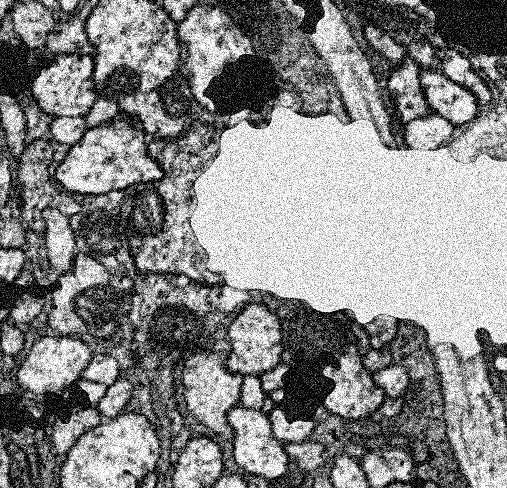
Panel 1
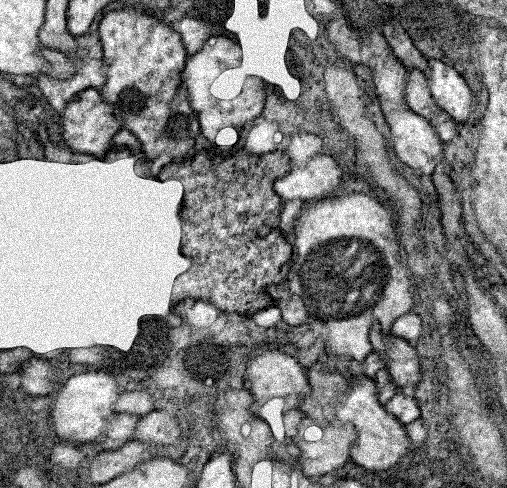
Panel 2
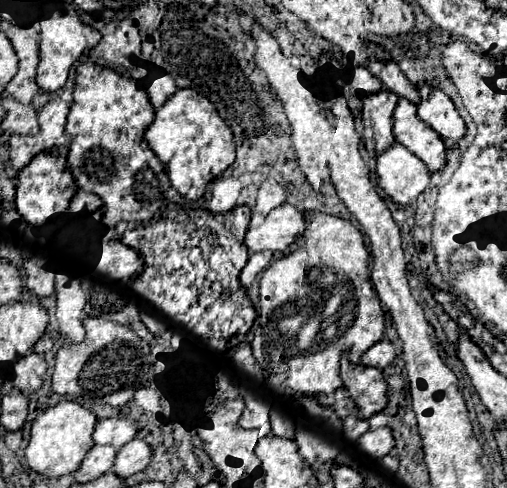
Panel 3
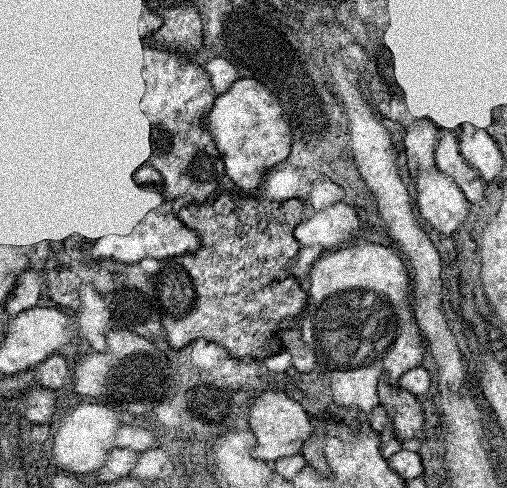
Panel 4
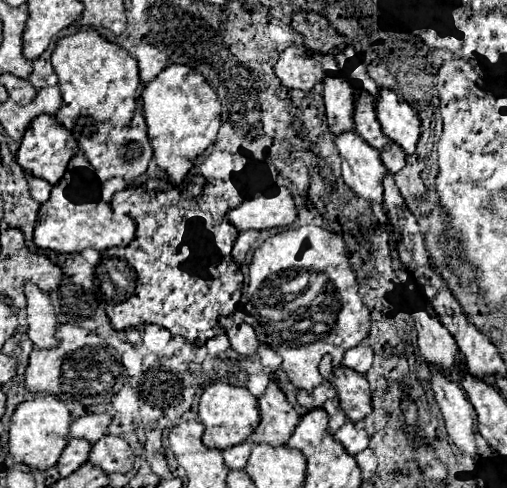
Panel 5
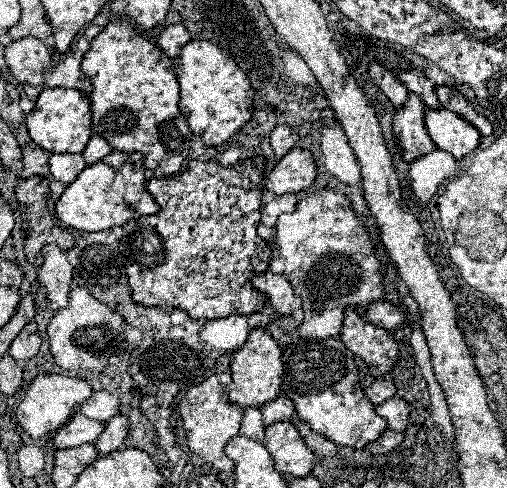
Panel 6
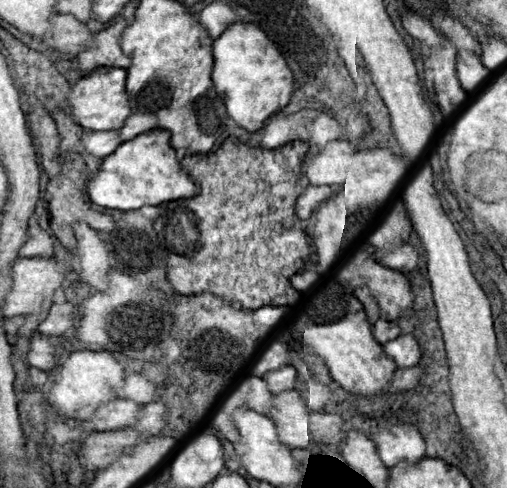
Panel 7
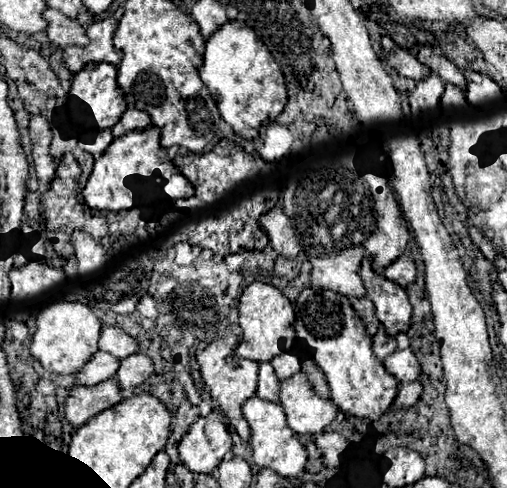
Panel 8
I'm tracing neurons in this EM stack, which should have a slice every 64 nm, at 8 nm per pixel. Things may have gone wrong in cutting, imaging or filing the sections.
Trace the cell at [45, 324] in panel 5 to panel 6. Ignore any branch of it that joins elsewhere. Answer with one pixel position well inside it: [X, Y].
[57, 275]

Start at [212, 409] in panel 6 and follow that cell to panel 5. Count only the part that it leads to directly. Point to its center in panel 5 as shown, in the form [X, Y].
[208, 471]

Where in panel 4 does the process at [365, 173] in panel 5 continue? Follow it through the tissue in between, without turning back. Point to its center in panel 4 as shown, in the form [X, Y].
[443, 205]

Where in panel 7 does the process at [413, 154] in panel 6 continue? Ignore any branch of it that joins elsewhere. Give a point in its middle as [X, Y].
[442, 84]

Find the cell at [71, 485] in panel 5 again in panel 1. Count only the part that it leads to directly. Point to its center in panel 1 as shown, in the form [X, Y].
[69, 428]

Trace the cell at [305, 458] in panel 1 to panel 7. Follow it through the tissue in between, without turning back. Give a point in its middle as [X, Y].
[324, 428]

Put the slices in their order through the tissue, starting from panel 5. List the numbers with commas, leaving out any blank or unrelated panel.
5, 2, 4, 3, 8, 7, 1, 6

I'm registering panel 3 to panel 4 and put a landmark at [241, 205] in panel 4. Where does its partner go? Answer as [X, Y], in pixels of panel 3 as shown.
[190, 217]

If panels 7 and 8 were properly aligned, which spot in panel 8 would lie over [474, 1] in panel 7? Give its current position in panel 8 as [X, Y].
[460, 37]

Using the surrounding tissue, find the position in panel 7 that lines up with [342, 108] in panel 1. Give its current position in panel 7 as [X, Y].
[381, 100]

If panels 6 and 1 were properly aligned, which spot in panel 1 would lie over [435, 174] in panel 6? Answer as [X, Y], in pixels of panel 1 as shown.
[434, 143]

